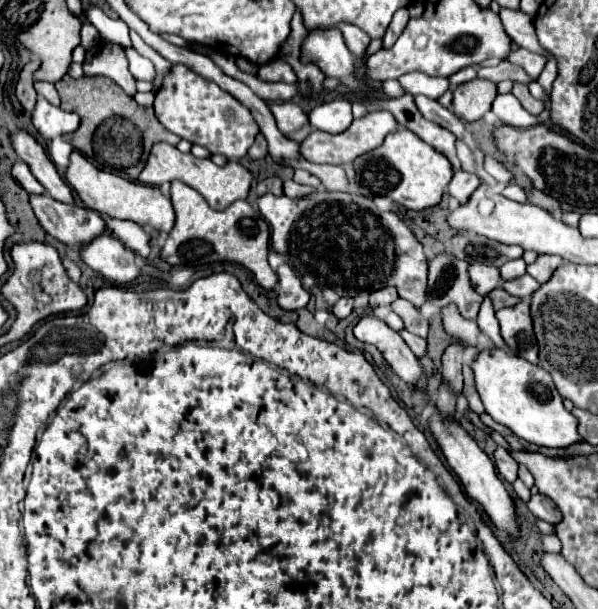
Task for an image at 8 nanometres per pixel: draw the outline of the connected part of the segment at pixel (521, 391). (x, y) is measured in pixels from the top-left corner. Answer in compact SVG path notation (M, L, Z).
M492 347L474 359L472 371L486 413L516 437L540 447L570 447L582 441L576 429L578 419L564 409L552 377L542 367Z

